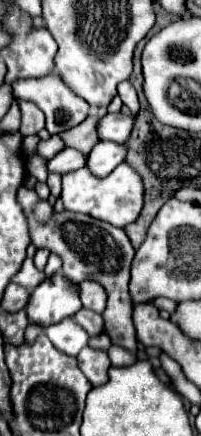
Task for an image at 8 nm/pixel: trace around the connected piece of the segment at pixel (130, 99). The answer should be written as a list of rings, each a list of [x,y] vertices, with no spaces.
[[[129,81],[119,83],[117,91],[119,91],[119,97],[121,97],[123,105],[129,107],[129,111],[131,111],[133,115],[137,115],[137,111],[139,111],[139,101],[137,101],[137,93],[135,93],[135,89],[131,87],[131,83],[129,83]]]

